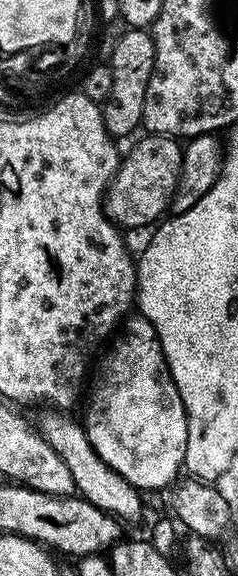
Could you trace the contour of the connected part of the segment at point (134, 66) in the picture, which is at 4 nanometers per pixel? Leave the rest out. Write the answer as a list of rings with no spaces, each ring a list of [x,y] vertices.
[[[127,28],[124,35],[120,35],[120,43],[108,58],[112,71],[112,95],[102,105],[104,127],[115,139],[126,137],[129,133],[137,134],[142,125],[144,115],[144,91],[148,91],[148,79],[154,70],[156,47],[153,36],[146,29]]]

